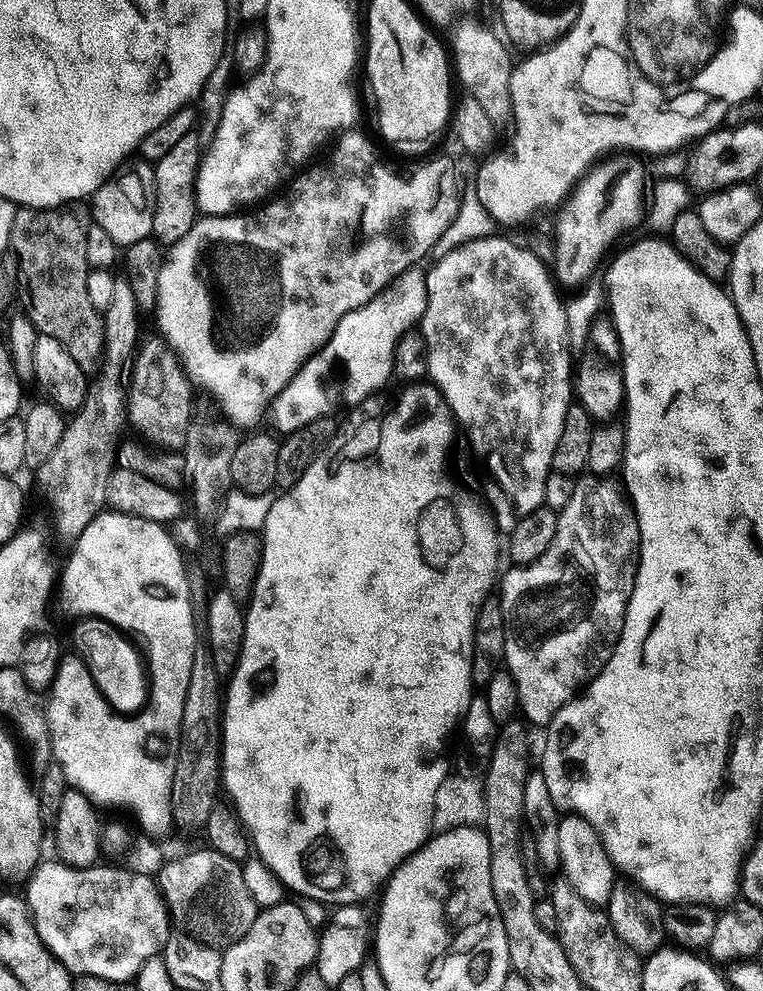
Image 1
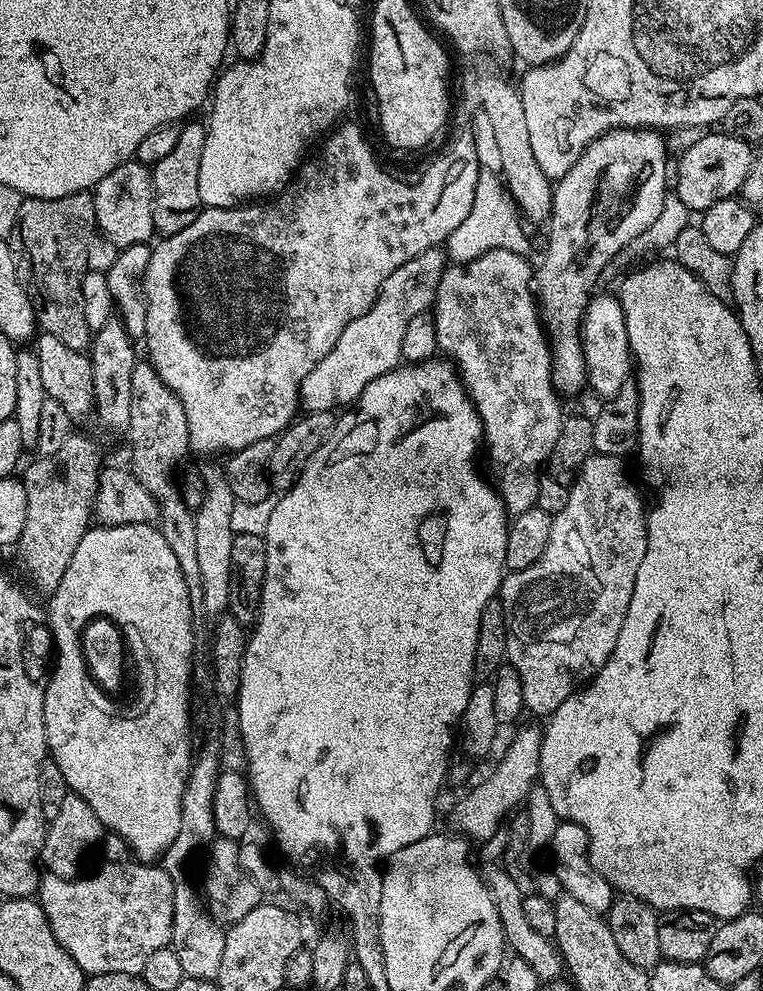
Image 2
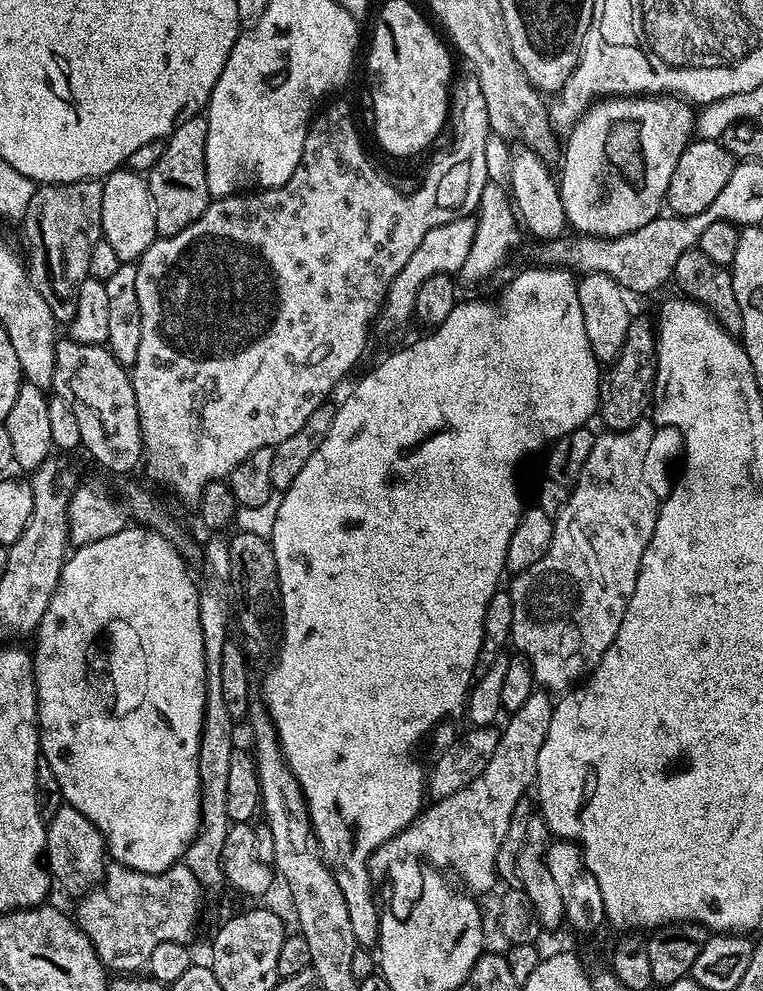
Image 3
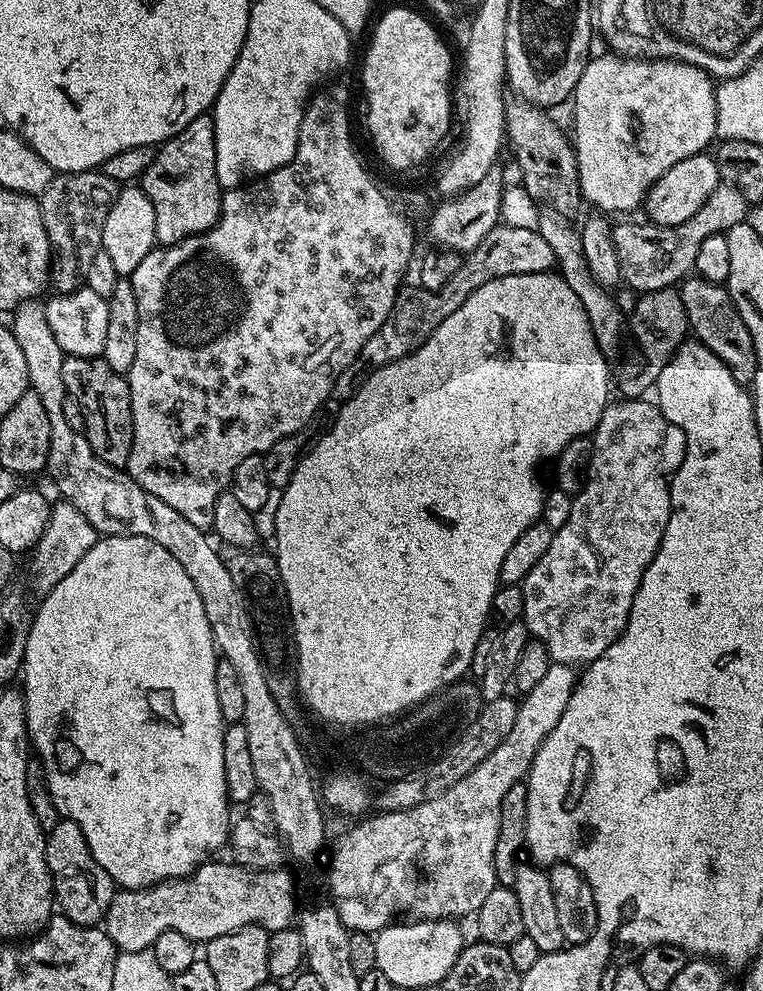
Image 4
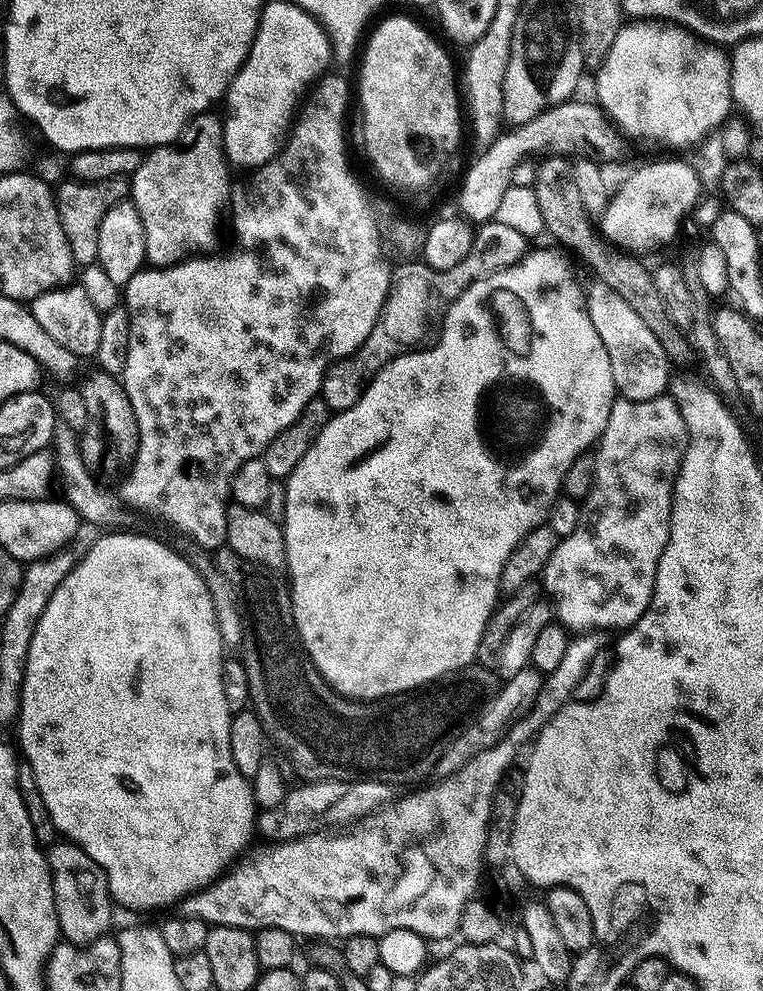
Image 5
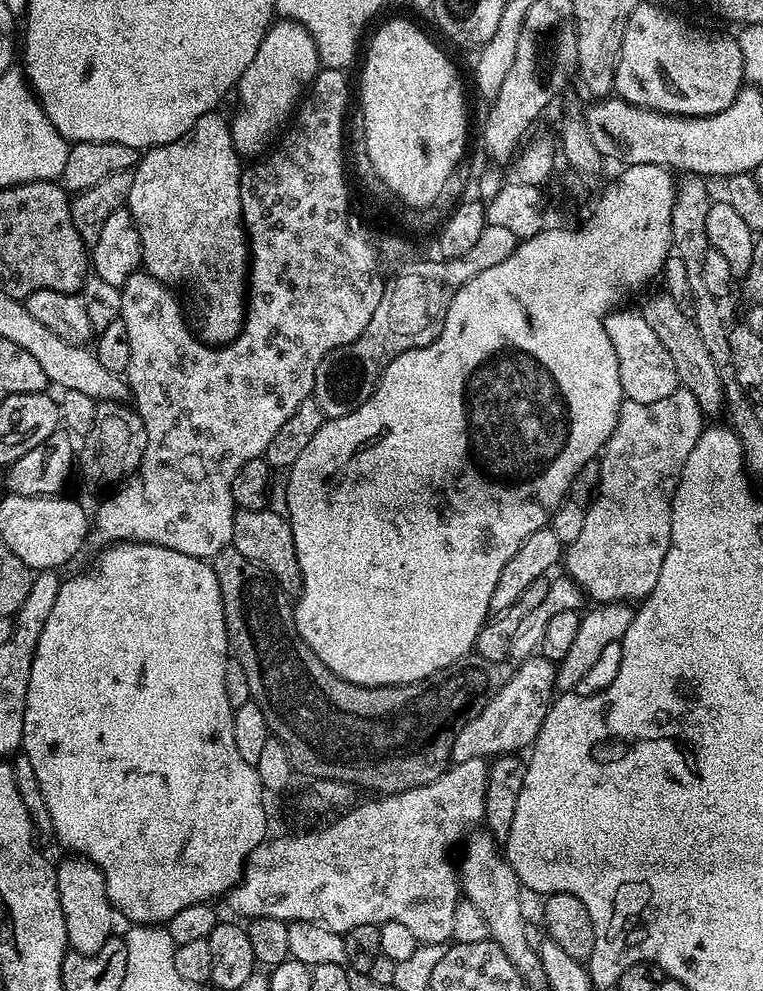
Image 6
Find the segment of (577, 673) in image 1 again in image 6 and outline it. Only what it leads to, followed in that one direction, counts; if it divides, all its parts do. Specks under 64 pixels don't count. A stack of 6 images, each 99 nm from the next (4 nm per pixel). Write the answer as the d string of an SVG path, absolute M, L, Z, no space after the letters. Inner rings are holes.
M679 386L669 397L661 398L658 402L639 403L625 399L624 403L620 405L618 422L614 426L610 438L604 443L602 455L599 457L600 485L596 491L596 499L587 505L586 523L582 526L582 531L578 534L578 538L574 538L574 542L567 545L566 548L566 564L568 560L567 575L571 576L580 585L589 601L592 600L597 605L613 602L633 602L632 600L640 602L654 590L654 582L658 582L658 574L662 571L662 562L666 562L666 554L672 545L672 495L676 487L678 487L682 466L686 462L686 458L690 458L690 450L694 450L694 446L704 432L705 427L706 417L704 411L698 406L694 394L690 394L690 390L683 386Z

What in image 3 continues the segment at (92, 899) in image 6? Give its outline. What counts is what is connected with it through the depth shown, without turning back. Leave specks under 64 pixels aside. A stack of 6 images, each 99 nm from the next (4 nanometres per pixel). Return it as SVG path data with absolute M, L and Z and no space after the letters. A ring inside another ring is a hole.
M61 806L47 821L46 865L51 879L61 884L68 892L83 894L96 887L104 878L106 849L99 830L78 810Z

